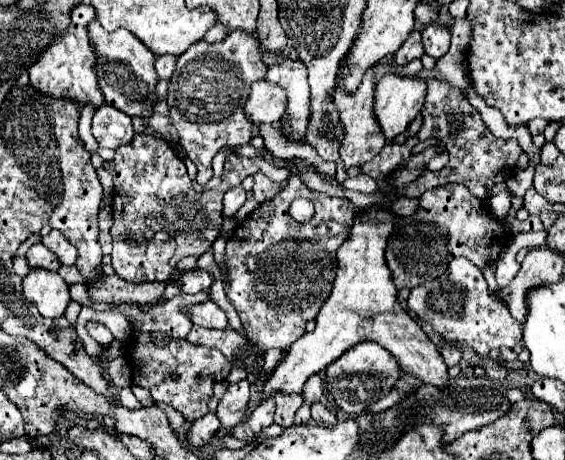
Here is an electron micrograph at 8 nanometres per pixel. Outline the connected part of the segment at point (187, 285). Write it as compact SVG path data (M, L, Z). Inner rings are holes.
M202 269L184 271L178 279L182 281L182 291L184 291L184 293L200 293L200 291L208 291L210 285L214 283L214 275L202 271Z

